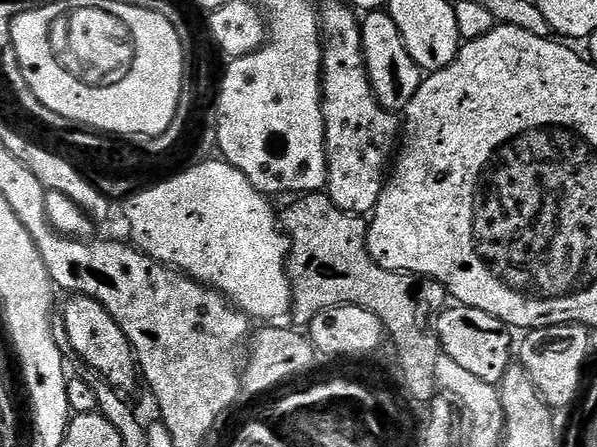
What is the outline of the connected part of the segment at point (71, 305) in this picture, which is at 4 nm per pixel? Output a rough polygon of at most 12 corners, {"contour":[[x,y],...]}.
{"contour":[[95,300],[63,308],[71,348],[108,384],[133,376],[125,334]]}

